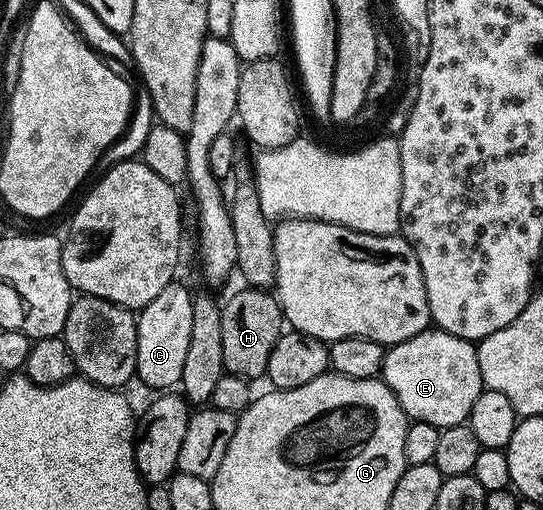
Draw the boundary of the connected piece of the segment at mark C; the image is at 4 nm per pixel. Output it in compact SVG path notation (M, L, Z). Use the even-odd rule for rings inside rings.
M181 282L164 286L148 306L137 313L136 376L154 390L170 390L181 385L184 357L188 355L188 342L192 339L194 296Z

